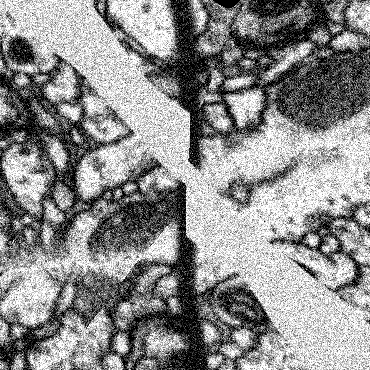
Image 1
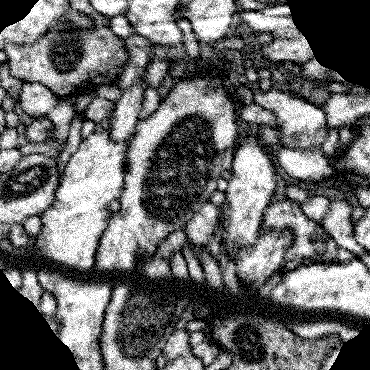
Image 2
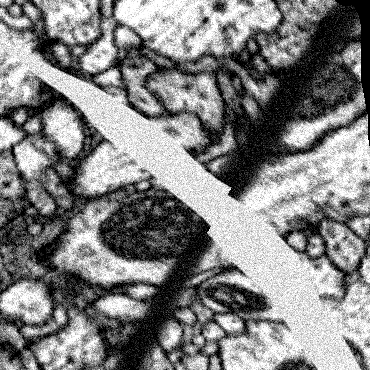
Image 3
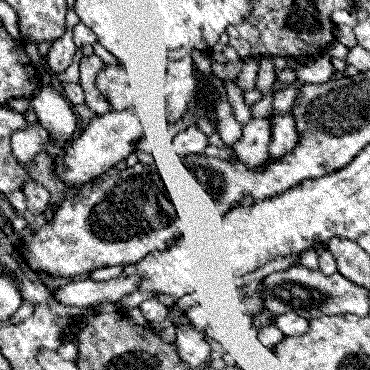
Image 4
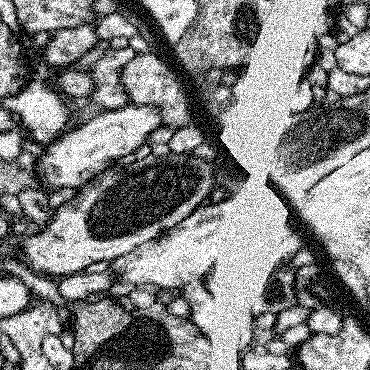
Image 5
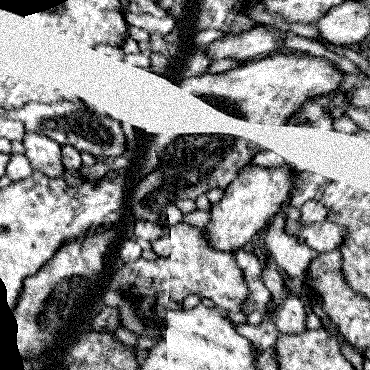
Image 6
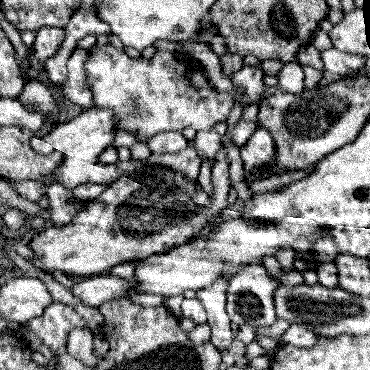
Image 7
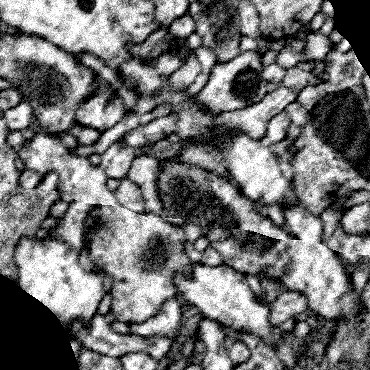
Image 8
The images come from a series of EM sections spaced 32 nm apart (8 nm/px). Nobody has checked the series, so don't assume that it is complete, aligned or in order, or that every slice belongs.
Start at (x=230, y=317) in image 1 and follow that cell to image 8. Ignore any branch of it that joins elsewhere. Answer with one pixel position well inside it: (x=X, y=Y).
(x=212, y=5)

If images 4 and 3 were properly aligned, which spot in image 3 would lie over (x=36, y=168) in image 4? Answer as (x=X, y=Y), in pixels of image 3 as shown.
(x=40, y=179)

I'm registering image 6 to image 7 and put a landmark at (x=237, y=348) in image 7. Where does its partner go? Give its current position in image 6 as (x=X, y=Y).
(x=164, y=48)

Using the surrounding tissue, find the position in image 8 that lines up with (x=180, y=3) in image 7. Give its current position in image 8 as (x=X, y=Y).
(x=42, y=263)

